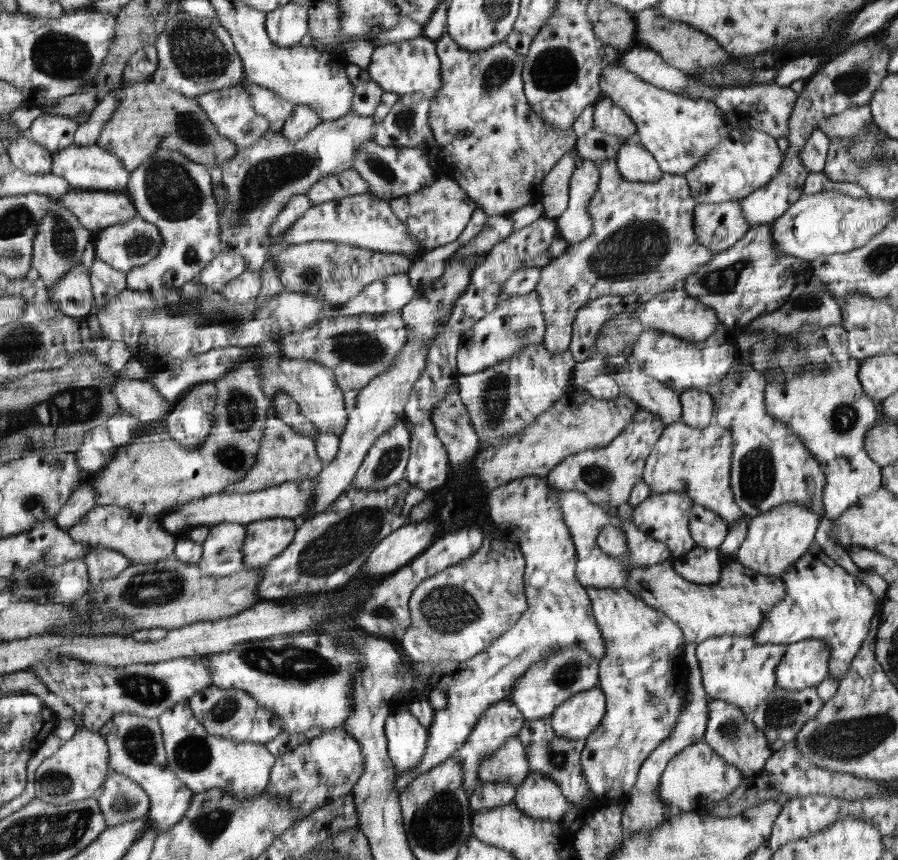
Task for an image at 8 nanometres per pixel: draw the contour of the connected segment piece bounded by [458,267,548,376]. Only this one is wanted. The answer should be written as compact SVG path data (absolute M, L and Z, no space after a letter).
M521 267L513 272L505 286L499 306L472 328L469 335L462 337L458 350L459 376L483 372L503 360L523 352L524 346L544 344L547 336L547 316L543 311L543 298L534 291L541 277L540 267Z

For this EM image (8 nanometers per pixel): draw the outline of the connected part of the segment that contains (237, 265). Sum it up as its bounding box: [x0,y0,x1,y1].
[197,252,247,293]

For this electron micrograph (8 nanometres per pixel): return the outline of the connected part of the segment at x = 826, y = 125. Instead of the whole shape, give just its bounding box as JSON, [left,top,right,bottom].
[819,105,873,138]

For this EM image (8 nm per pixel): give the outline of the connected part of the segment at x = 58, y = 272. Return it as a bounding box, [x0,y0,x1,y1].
[32,198,90,298]

